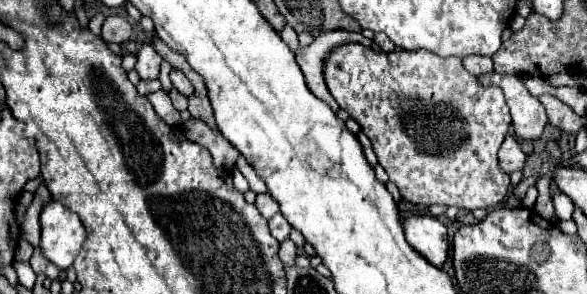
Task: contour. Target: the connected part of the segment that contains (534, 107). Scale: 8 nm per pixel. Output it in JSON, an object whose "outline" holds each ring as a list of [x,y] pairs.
{"outline":[[[494,72],[494,76],[480,76],[478,82],[482,86],[502,88],[502,92],[506,96],[506,102],[508,102],[508,108],[510,108],[514,134],[518,138],[536,140],[536,138],[542,136],[544,126],[548,122],[546,110],[542,108],[538,98],[530,96],[530,92],[526,90],[526,86],[522,84],[520,78],[502,76],[502,74]]]}

